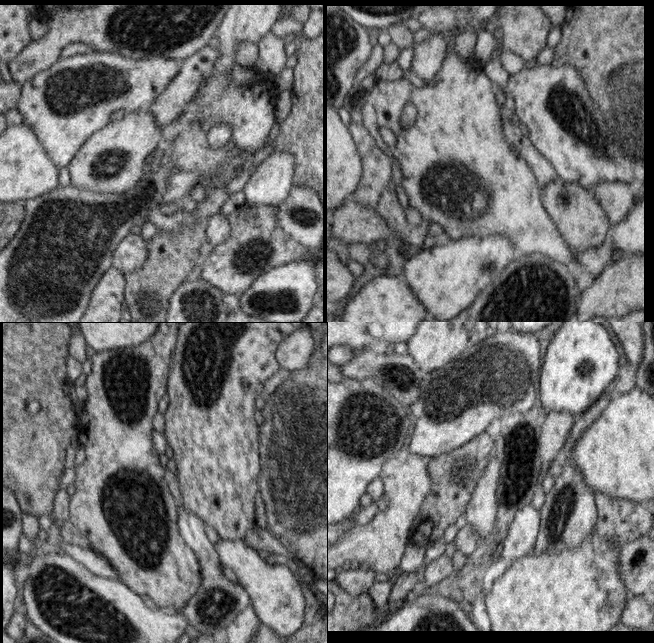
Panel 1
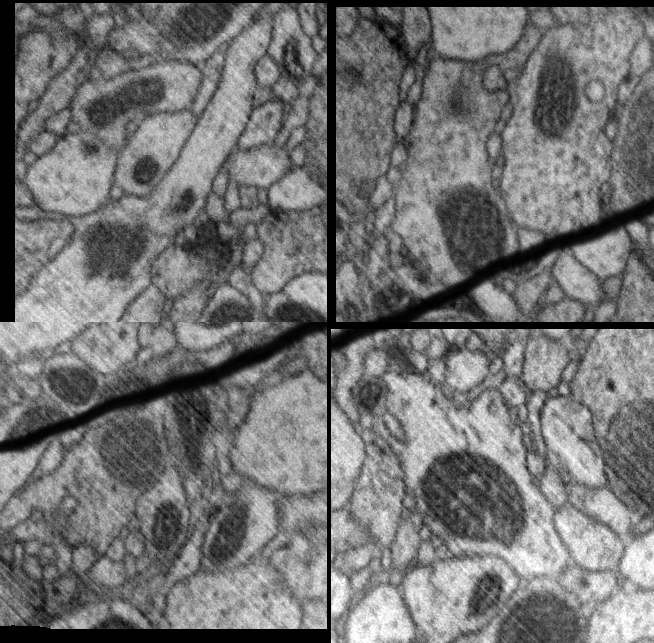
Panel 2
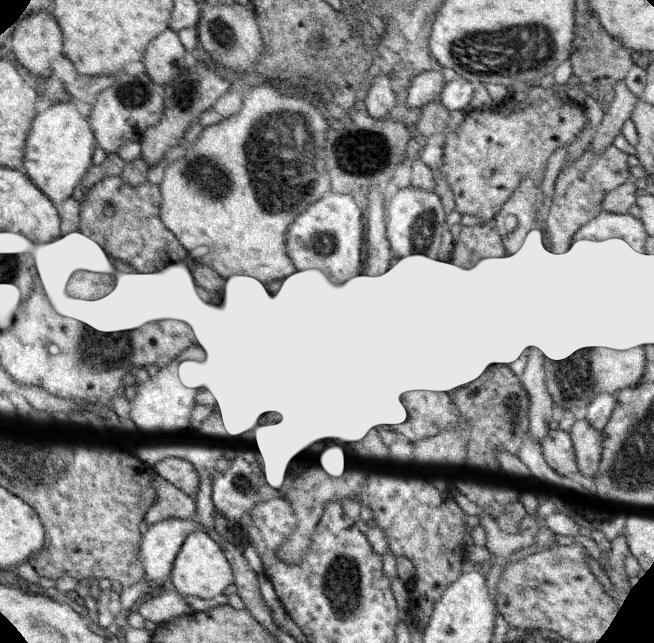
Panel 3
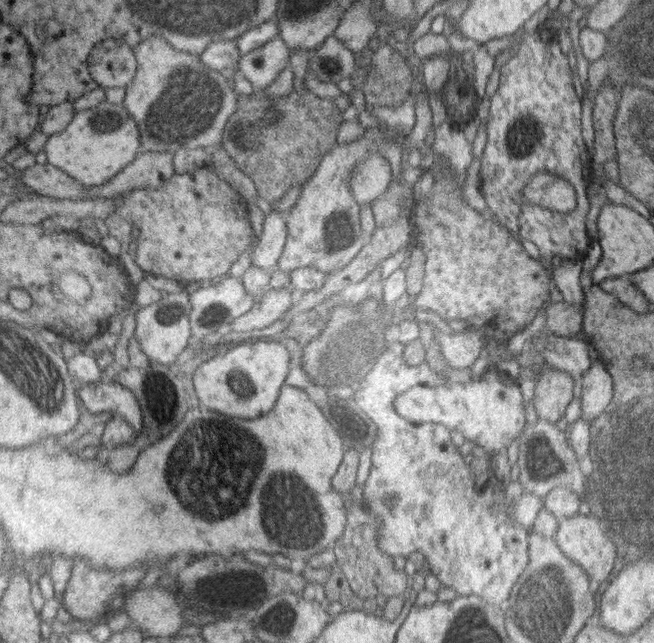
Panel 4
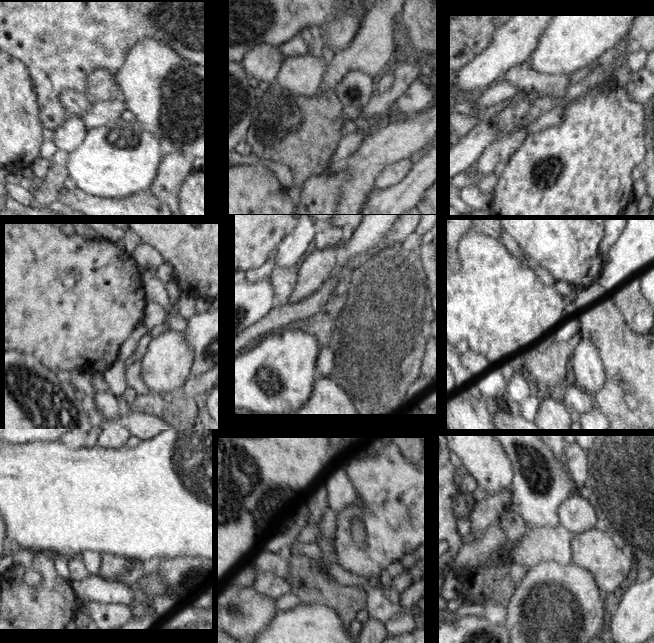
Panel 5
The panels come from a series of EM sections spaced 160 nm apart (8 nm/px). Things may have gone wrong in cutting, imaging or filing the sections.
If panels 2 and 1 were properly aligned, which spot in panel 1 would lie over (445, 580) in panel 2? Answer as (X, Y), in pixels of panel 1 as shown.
(441, 275)

